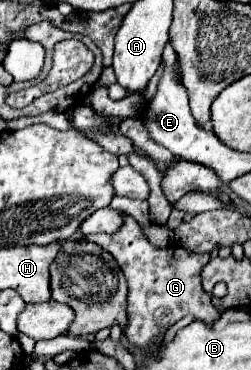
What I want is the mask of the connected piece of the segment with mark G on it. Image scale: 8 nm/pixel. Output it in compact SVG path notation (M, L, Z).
M126 216L126 222L118 234L90 234L88 240L110 250L126 276L128 324L124 334L130 342L134 342L134 346L148 346L156 336L160 336L168 326L176 324L186 314L194 314L198 320L208 324L218 320L220 312L212 306L210 296L200 284L200 272L210 260L210 254L186 254L186 250L176 244L158 250L146 240L142 228L132 216Z

